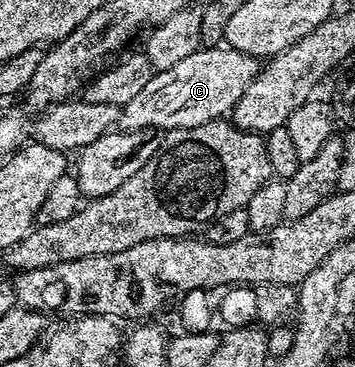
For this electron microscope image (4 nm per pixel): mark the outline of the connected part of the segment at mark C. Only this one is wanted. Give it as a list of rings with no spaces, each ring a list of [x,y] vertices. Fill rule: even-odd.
[[[199,48],[192,56],[180,60],[180,64],[172,64],[172,68],[159,70],[152,80],[148,80],[139,94],[128,104],[121,107],[117,125],[124,130],[156,130],[165,132],[180,128],[196,128],[196,124],[208,124],[221,119],[233,111],[234,106],[244,96],[244,92],[260,72],[259,59],[241,54],[229,48]]]

